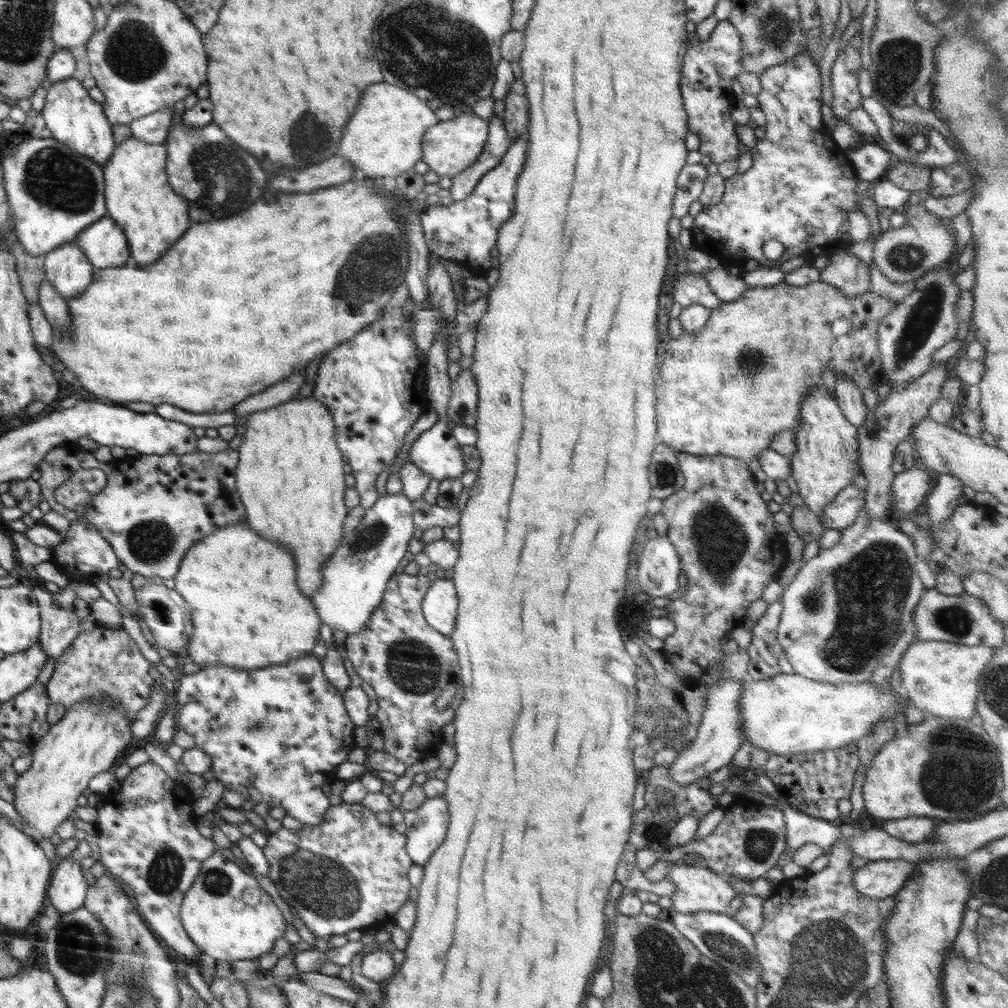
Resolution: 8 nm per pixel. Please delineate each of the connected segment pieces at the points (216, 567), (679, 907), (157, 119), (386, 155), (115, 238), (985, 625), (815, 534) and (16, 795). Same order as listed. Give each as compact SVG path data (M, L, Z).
M242 519L240 523L232 523L232 525L229 524L226 527L213 530L212 533L194 543L194 545L186 551L186 554L184 554L184 559L180 561L180 567L178 567L178 573L174 576L174 582L174 589L180 593L180 596L184 598L184 601L186 601L192 609L191 620L194 626L194 633L185 650L188 652L186 660L194 662L202 668L222 664L223 666L230 666L231 668L250 670L268 666L285 665L288 662L311 654L316 644L321 641L319 631L322 623L318 619L318 614L316 614L311 600L308 599L303 592L300 592L298 586L296 586L296 562L294 562L292 550L288 550L288 548L276 543L276 541L270 541L270 539L258 535L258 533L248 525L245 519Z
M672 863L669 865L667 877L674 884L674 892L670 897L674 901L674 906L671 912L696 913L700 911L710 912L727 912L729 903L736 898L737 893L732 884L722 876L716 874L708 867L701 867L686 863Z
M174 105L140 117L128 125L132 137L146 143L163 144L167 141L168 128L176 120Z
M386 82L372 84L362 94L360 104L352 118L344 124L342 138L338 142L336 156L344 158L366 178L392 179L408 170L421 160L421 139L424 131L440 121L432 109L408 89L390 86Z
M100 218L74 240L96 270L122 266L131 255L127 235L112 218Z
M926 589L912 614L918 633L916 641L946 641L958 645L985 645L999 648L1005 645L1005 626L997 622L990 613L990 607L984 599L964 593L960 596L946 595L934 589Z
M796 493L790 495L788 502L793 512L790 522L792 529L808 543L819 540L826 529L822 520L807 508L806 503Z
M93 700L76 702L32 747L32 766L18 776L10 790L10 800L20 817L24 818L28 833L36 841L50 839L56 833L56 828L78 806L76 800L84 788L88 788L88 782L100 772L113 768L118 754L132 740L130 721L121 704L116 702L116 706L110 704L108 709L102 710Z

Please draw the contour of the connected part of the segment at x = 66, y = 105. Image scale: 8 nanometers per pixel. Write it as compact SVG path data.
M68 77L52 83L46 92L41 114L46 126L52 132L51 138L64 143L79 154L88 156L99 166L105 166L112 152L115 152L112 126L108 122L106 111L103 110L102 104L88 95L88 89L80 83L80 80Z

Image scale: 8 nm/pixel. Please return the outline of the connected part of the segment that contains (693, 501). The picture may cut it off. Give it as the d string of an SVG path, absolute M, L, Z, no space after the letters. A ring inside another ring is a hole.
M680 452L676 454L676 458L685 476L684 485L674 494L662 499L663 505L659 513L668 522L667 537L676 547L683 581L689 588L682 597L662 608L662 614L674 622L675 632L663 640L661 655L673 667L686 688L699 682L710 665L724 656L721 646L726 636L731 629L738 629L742 625L751 602L762 598L762 591L776 580L788 555L784 536L774 522L773 514L766 506L767 502L764 502L756 489L756 480L749 470L748 461L724 455L696 456Z

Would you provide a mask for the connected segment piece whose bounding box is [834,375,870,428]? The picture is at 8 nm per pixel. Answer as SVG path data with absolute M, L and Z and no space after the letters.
M838 375L834 390L837 405L850 425L858 428L864 424L870 410L864 405L861 390L854 385L854 381L846 375Z

